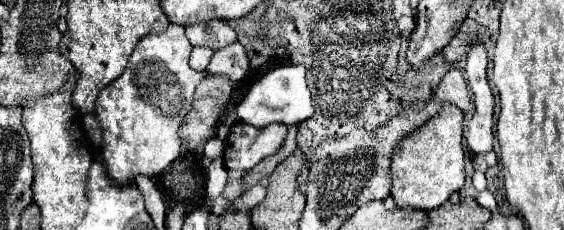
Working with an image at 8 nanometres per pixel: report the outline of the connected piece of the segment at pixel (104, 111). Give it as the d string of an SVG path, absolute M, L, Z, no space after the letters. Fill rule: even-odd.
M169 24L159 34L147 34L135 46L125 72L99 92L97 104L95 104L95 118L103 130L101 160L103 160L107 176L117 186L131 184L135 180L135 176L139 176L139 174L147 176L147 178L161 176L181 156L183 142L179 136L179 126L183 124L187 112L191 110L191 102L193 102L197 84L205 78L203 72L197 72L189 66L191 50L193 50L193 46L189 44L189 40L185 36L185 28L179 24Z

